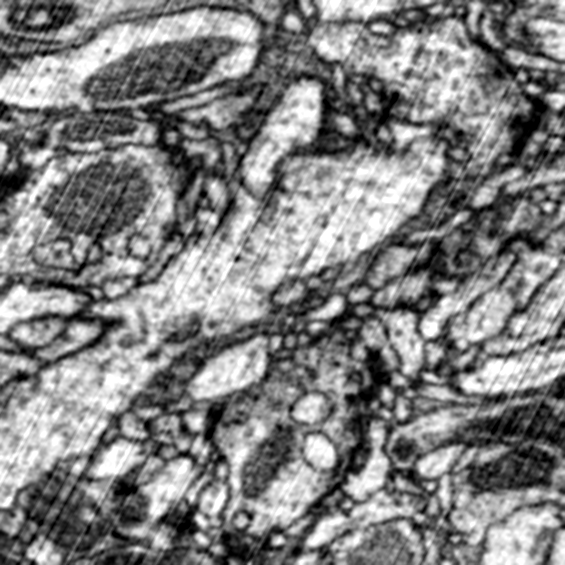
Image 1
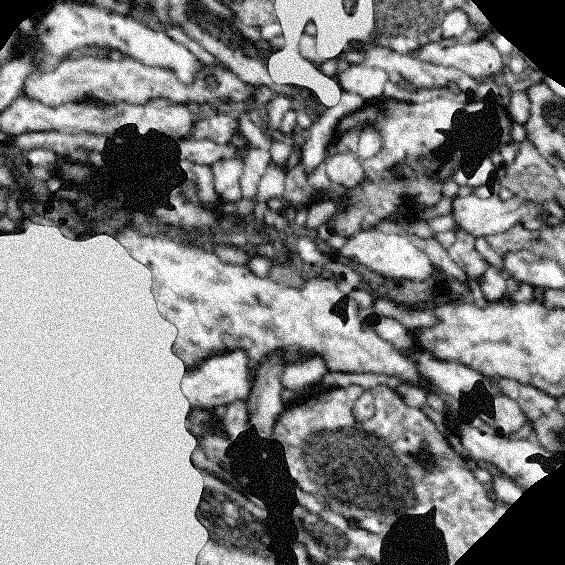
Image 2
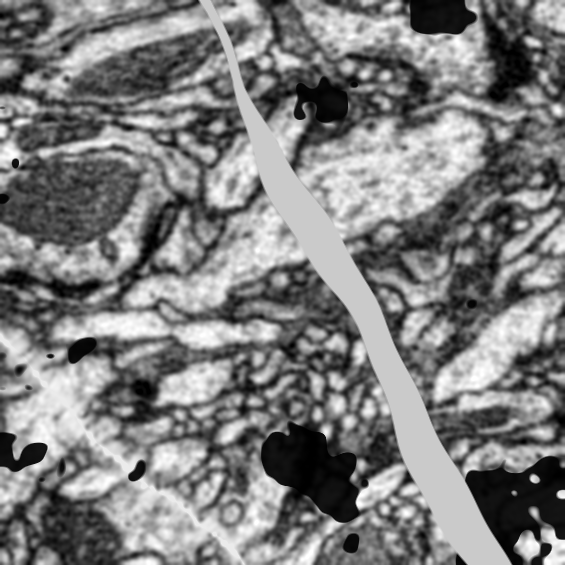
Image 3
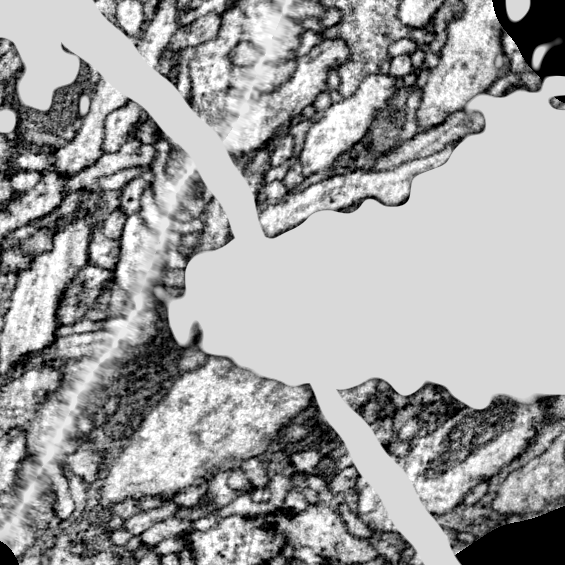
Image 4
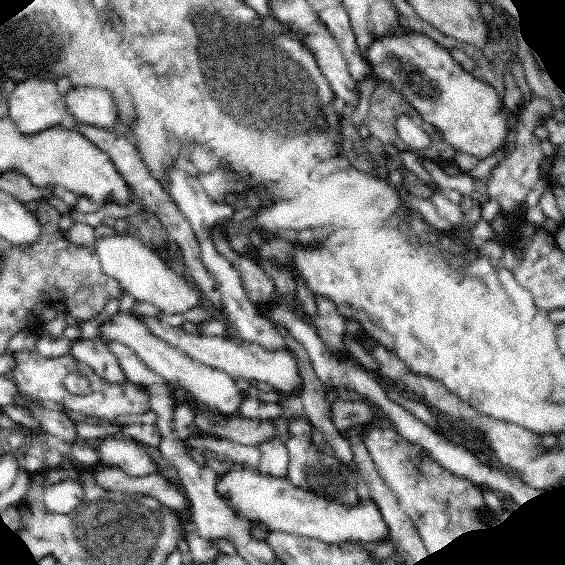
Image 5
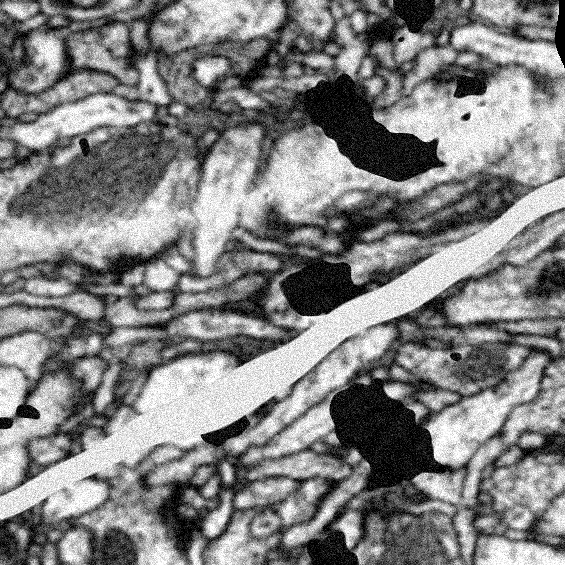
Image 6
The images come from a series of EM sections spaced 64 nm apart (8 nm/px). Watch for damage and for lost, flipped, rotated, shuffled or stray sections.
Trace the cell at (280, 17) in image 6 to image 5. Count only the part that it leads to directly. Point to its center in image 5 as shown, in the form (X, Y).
(465, 112)

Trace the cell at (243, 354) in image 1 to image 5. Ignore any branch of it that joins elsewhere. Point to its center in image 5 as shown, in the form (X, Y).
(146, 277)

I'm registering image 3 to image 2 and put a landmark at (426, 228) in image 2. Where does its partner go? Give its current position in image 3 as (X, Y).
(197, 419)

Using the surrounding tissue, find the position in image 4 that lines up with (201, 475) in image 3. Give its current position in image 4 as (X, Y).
(302, 47)

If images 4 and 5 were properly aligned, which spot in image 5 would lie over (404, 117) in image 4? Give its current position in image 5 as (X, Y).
(135, 220)

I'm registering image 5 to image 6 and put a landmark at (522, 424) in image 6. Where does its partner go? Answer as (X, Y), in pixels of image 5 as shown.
(298, 551)

